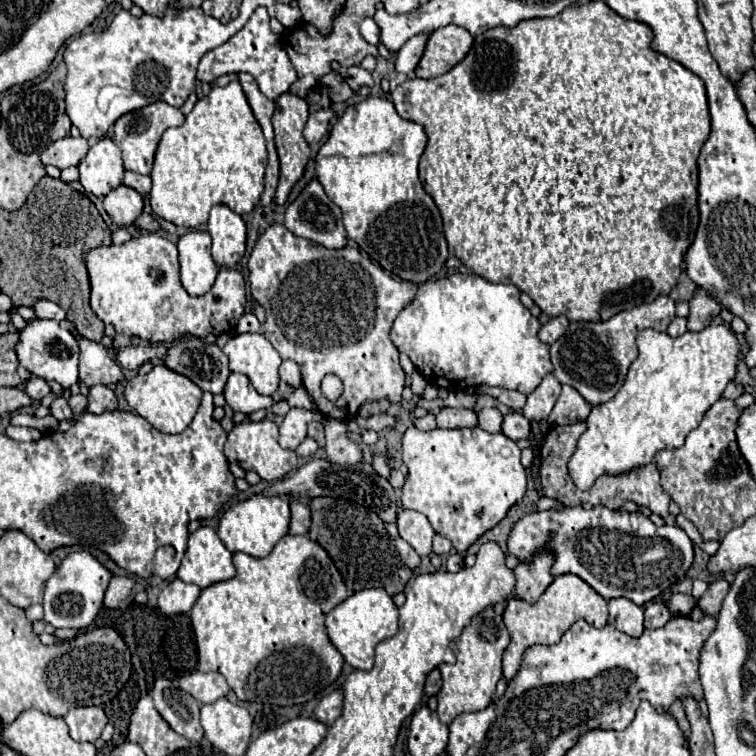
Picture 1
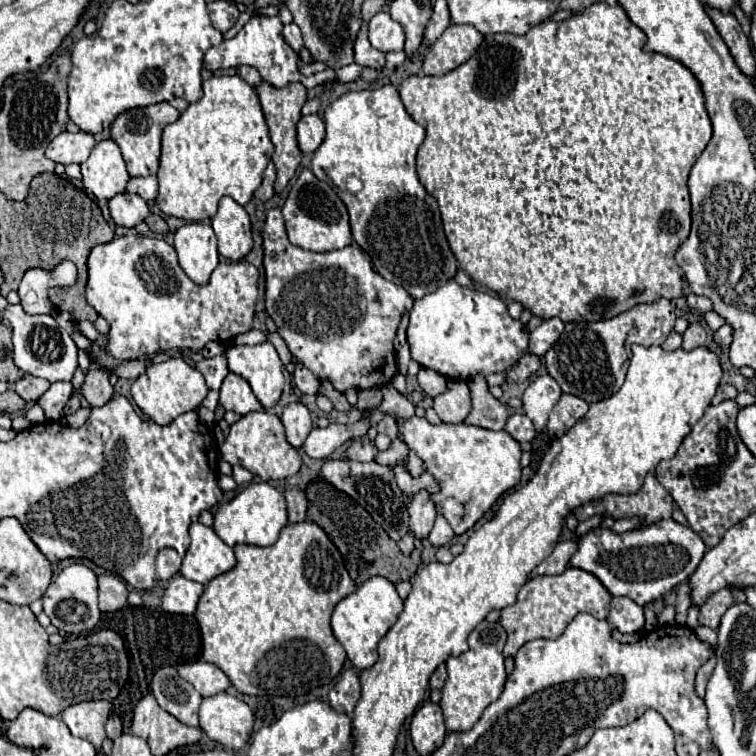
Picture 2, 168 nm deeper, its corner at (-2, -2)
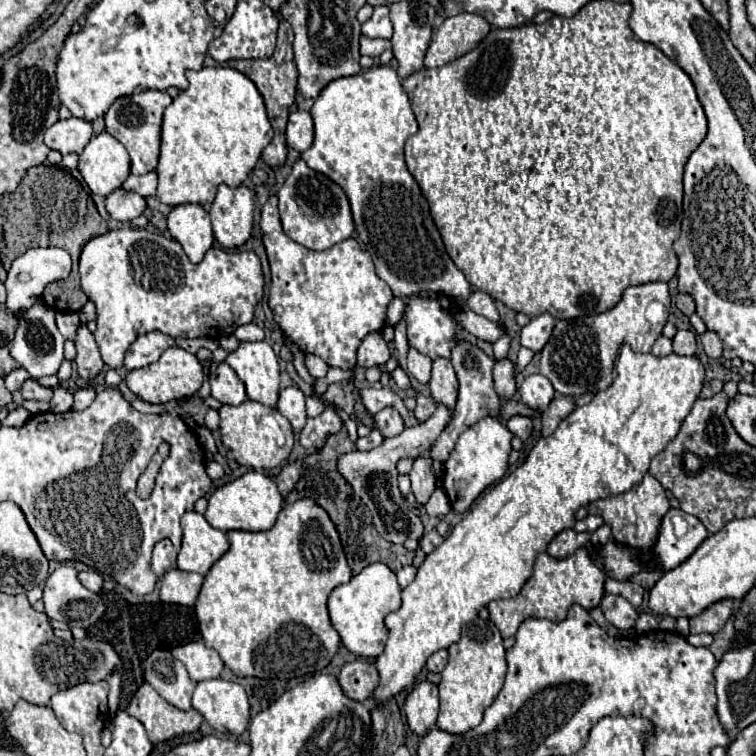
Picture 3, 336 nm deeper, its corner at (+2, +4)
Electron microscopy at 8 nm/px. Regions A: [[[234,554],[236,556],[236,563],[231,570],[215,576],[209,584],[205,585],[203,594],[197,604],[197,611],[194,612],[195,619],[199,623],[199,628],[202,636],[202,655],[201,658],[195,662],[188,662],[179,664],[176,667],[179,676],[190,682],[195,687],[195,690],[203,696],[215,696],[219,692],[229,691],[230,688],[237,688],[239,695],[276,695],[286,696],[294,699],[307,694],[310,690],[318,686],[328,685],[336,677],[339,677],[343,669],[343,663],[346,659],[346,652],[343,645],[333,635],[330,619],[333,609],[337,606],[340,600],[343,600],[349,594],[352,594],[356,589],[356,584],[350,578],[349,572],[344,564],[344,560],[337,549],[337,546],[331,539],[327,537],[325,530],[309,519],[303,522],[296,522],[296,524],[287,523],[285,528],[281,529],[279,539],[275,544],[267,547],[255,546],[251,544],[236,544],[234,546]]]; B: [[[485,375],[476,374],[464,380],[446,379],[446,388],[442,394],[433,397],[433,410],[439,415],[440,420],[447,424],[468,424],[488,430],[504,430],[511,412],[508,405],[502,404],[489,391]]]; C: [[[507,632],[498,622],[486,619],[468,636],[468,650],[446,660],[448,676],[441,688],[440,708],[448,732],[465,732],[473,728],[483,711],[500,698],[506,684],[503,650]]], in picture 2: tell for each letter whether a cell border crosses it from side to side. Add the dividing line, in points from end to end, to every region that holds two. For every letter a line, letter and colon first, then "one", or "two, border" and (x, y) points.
A: two, border (201, 658), (213, 662), (224, 673), (231, 687)
B: two, border (466, 381), (471, 407), (462, 420), (463, 422)
C: one

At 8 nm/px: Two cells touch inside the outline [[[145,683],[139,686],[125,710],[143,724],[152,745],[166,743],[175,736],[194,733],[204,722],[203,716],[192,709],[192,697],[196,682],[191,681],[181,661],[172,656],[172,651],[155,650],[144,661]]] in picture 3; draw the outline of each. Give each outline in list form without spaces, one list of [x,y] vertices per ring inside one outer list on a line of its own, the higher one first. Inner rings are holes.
[[[155,650],[144,661],[144,680],[156,690],[166,702],[189,711],[196,682],[191,681],[181,661],[172,656],[172,651]]]
[[[147,681],[138,689],[125,710],[143,724],[152,745],[165,744],[175,736],[199,731],[204,718],[197,710],[178,710],[161,698]]]

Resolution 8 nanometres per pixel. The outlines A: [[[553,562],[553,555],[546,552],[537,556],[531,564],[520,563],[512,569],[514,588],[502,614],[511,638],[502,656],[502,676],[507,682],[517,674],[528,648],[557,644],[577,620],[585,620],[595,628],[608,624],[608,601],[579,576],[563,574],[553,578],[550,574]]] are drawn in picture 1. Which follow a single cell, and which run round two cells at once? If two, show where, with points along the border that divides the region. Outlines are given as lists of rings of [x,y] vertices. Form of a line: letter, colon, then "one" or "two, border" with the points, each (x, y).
A: two, border (554, 578), (534, 603), (530, 604), (522, 599), (510, 597)

